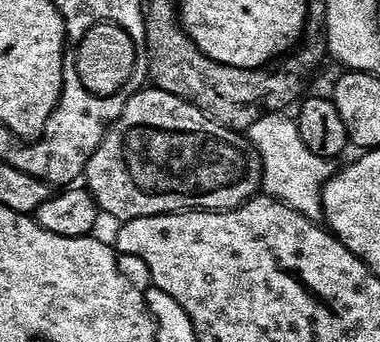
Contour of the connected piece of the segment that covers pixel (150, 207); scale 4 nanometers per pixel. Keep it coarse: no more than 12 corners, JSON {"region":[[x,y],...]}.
{"region":[[174,93],[128,98],[84,167],[123,221],[228,211],[260,155]]}

